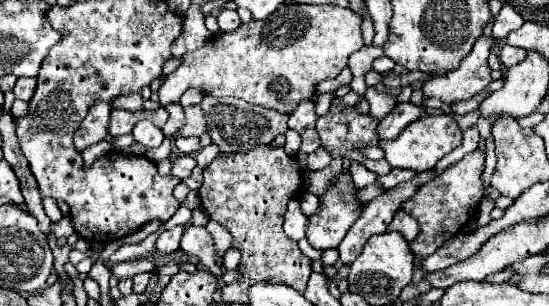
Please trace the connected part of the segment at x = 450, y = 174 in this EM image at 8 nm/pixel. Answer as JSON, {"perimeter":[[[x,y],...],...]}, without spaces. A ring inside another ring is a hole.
{"perimeter":[[[483,150],[469,152],[463,160],[445,168],[437,178],[427,182],[415,194],[415,198],[403,202],[403,210],[409,216],[413,216],[421,228],[421,234],[409,244],[415,256],[419,256],[423,260],[423,258],[431,256],[435,252],[435,248],[439,248],[447,238],[455,236],[471,220],[473,208],[479,206],[483,196],[491,196],[493,200],[499,198],[497,190],[493,190],[491,186],[489,188],[483,186],[483,180],[481,180],[483,170],[485,170],[485,152]],[[421,212],[423,212],[423,216],[421,216]]]}

